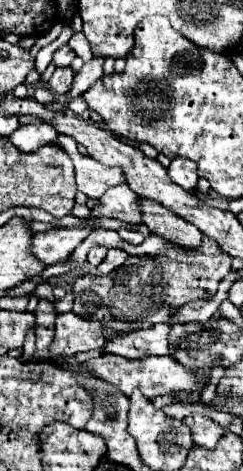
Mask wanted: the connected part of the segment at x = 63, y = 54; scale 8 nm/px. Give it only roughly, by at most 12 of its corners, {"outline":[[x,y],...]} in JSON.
{"outline":[[68,45],[54,53],[56,67],[68,67],[74,57]]}

